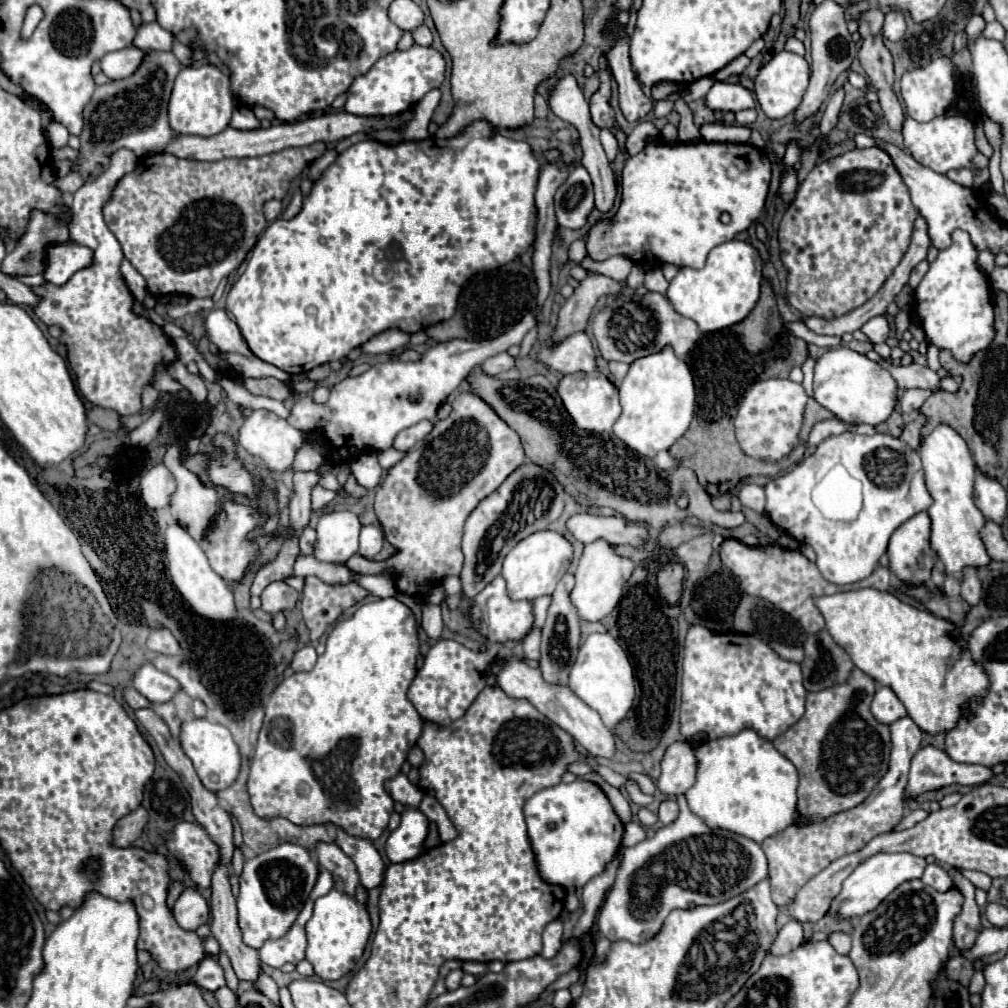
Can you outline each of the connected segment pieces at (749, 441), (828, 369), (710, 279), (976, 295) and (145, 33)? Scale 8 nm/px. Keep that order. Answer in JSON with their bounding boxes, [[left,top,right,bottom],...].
[[734,379,806,461],[814,347,896,425],[666,239,762,333],[914,231,994,363],[132,21,172,51]]

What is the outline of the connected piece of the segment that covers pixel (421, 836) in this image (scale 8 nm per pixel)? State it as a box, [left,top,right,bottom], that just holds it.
[386,807,428,863]

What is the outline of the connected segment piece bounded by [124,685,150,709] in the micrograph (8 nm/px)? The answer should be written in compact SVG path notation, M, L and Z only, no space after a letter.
M132 685L124 687L124 699L126 699L126 703L128 703L132 709L136 709L136 707L150 707L148 699L142 697Z

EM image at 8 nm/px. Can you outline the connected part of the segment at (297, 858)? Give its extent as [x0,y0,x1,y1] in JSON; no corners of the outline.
[238,843,318,949]

